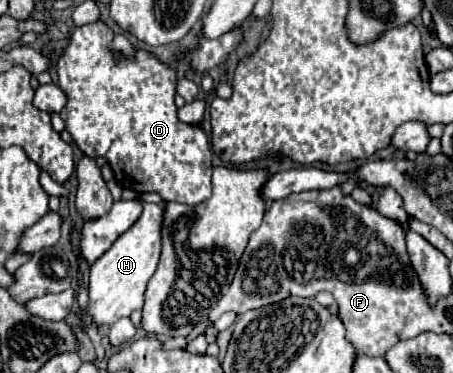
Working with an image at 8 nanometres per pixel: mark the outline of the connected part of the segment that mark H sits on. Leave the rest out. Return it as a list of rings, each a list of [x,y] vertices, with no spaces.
[[[163,202],[161,204],[143,204],[141,218],[125,232],[121,234],[115,244],[89,268],[89,304],[83,312],[77,308],[77,318],[81,330],[89,328],[89,320],[95,322],[95,326],[111,326],[119,318],[129,316],[133,310],[143,308],[143,292],[153,276],[159,254],[161,254],[161,222],[163,222]]]

